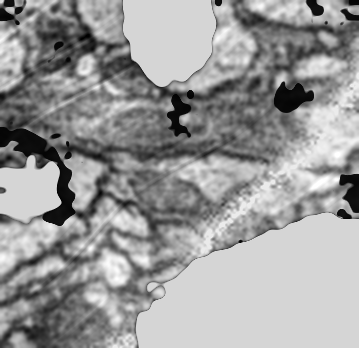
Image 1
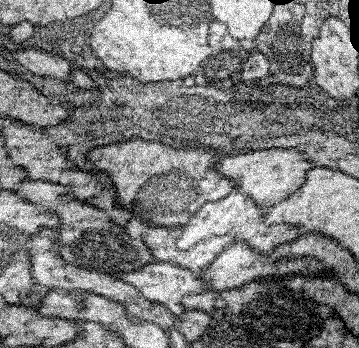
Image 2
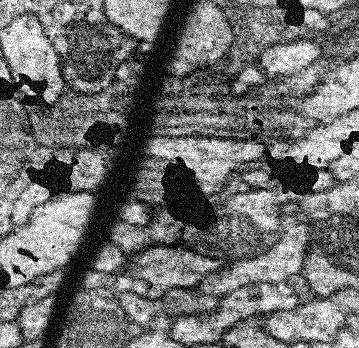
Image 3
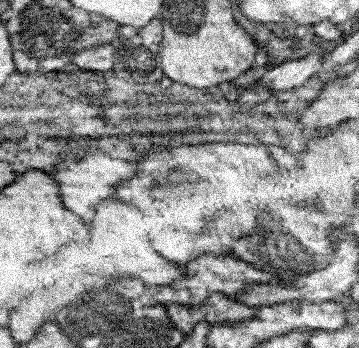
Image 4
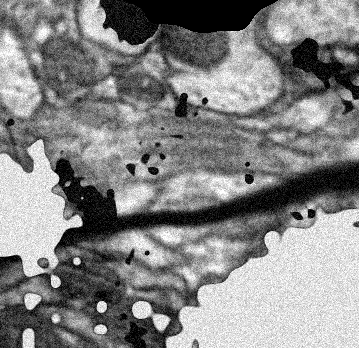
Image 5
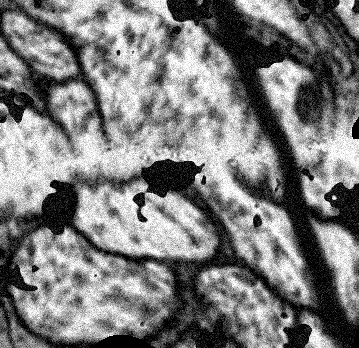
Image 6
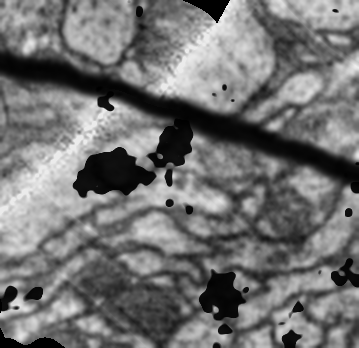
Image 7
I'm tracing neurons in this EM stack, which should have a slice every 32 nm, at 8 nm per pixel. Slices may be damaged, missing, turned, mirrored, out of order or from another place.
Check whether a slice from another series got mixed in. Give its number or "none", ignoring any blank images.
6

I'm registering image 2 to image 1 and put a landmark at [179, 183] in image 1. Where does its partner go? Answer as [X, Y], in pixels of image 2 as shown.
[159, 178]

